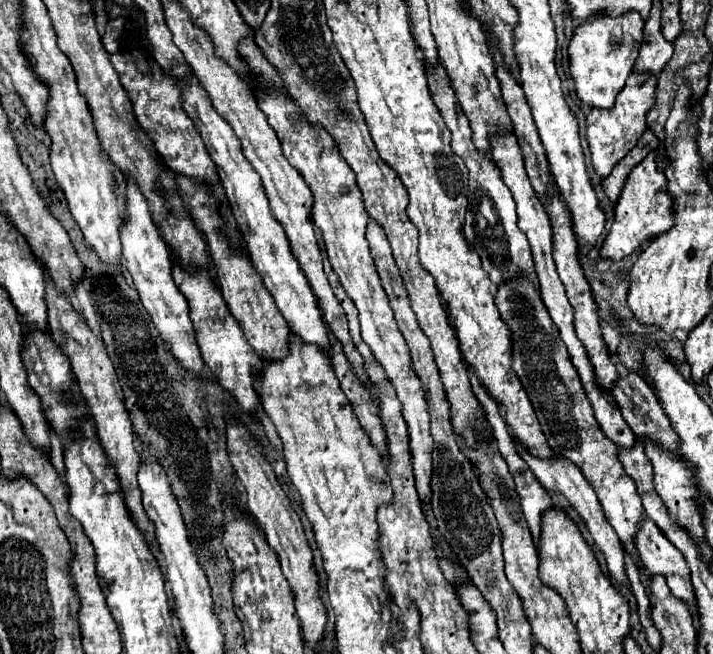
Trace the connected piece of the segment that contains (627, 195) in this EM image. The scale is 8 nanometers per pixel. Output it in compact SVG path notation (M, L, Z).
M645 158L631 170L629 178L625 180L621 196L615 204L615 222L603 242L601 256L621 260L639 248L645 240L663 234L663 230L669 230L669 226L673 226L673 196L667 190L667 178L657 168L655 158Z

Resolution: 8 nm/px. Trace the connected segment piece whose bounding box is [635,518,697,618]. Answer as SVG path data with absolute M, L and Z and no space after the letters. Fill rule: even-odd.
M647 518L641 524L639 534L635 536L635 548L645 564L645 570L649 576L661 574L667 580L667 586L671 592L681 598L691 616L697 618L697 606L695 606L695 590L689 576L689 566L685 558L679 554L679 550L649 522Z

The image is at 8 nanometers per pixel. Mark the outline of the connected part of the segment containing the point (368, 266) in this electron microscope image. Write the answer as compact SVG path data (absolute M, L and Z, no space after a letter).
M253 30L249 38L243 38L237 46L241 50L241 56L253 66L257 74L261 74L265 80L271 82L271 88L265 92L255 92L259 108L267 114L269 124L277 132L277 138L281 140L283 154L291 162L293 168L305 178L307 186L311 188L315 196L313 204L313 222L321 230L325 246L327 246L327 256L331 260L331 266L335 274L339 276L339 282L347 296L353 300L355 308L359 310L359 320L361 320L361 338L367 342L367 346L373 350L375 358L381 362L385 374L391 378L391 384L397 390L397 396L403 404L403 414L405 422L409 426L409 438L411 438L411 454L413 454L413 472L415 472L415 482L417 482L417 492L421 502L431 504L431 454L433 454L433 436L431 436L431 416L429 416L429 406L425 400L425 390L411 366L409 358L409 348L405 344L405 338L399 334L397 322L393 318L393 310L389 306L389 298L379 282L379 274L375 270L371 252L369 252L369 242L365 238L365 228L367 228L367 212L361 202L361 194L357 194L353 170L345 166L343 158L337 158L337 150L333 150L333 138L325 134L319 126L311 126L293 106L293 100L285 94L281 82L277 82L277 76L273 70L269 70L269 62L261 58L261 52L257 50L257 44L253 42Z

